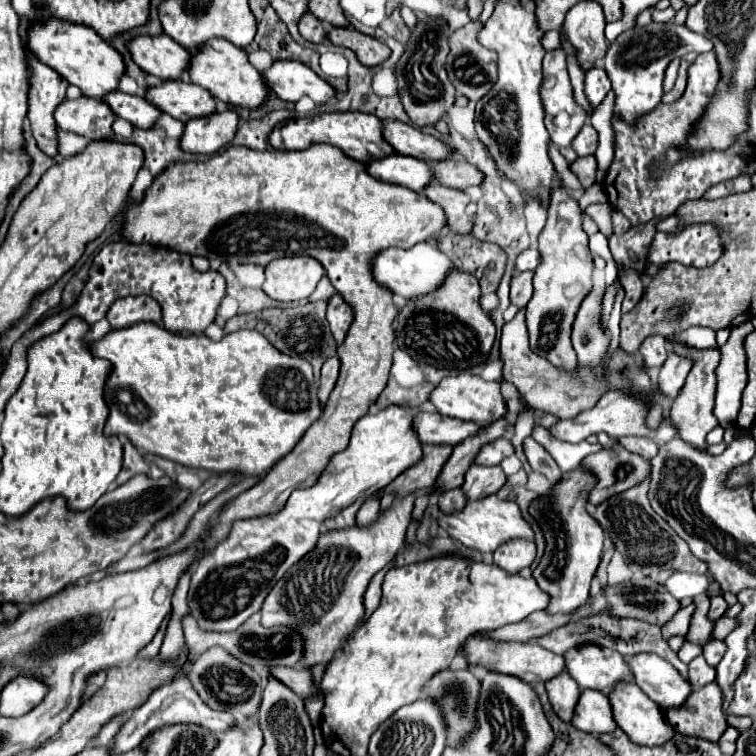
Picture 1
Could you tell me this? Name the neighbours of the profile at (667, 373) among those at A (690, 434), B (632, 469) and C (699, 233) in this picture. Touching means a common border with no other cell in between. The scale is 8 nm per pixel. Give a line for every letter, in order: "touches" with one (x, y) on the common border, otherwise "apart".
A: touches (689, 370)
B: apart
C: apart

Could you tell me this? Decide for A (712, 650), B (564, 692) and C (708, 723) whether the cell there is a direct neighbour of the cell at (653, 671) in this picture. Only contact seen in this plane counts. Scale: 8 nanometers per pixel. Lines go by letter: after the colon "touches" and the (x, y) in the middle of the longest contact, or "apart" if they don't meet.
A: apart
B: apart
C: touches (682, 703)

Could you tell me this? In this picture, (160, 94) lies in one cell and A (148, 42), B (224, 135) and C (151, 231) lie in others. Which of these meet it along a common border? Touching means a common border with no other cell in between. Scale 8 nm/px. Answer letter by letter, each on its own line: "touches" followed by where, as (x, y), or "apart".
A: touches (175, 79)
B: touches (201, 116)
C: apart

